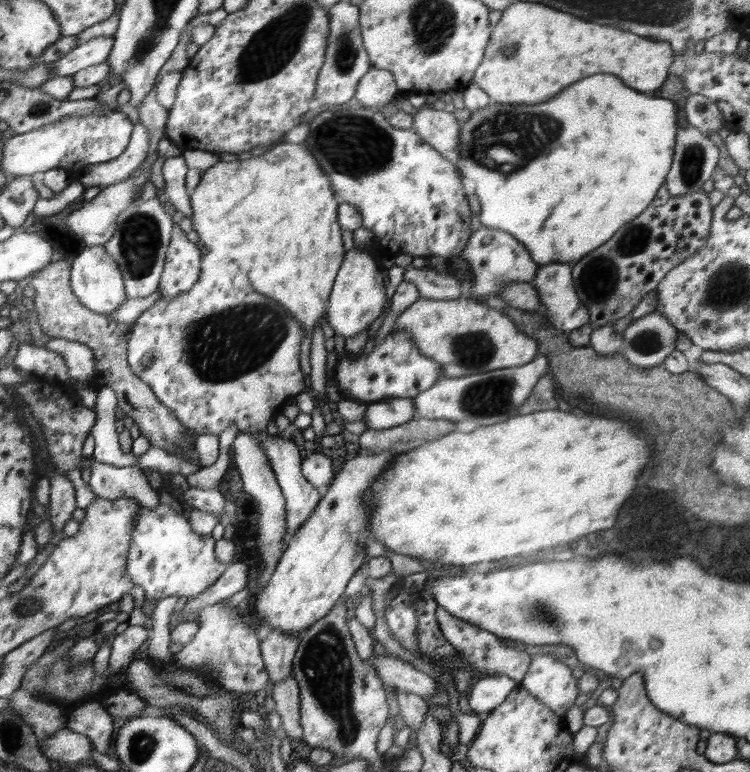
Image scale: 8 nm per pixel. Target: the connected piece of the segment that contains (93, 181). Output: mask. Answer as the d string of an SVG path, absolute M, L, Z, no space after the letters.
M140 121L134 126L129 146L120 157L98 165L87 165L74 173L74 178L88 186L108 186L128 178L151 150L148 129Z

